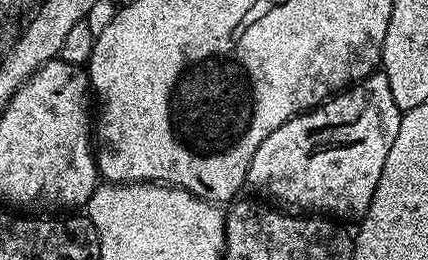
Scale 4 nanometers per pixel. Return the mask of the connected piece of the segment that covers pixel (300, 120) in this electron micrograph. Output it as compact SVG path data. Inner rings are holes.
M383 73L370 75L353 87L331 95L326 102L311 107L309 111L293 115L291 119L284 121L284 125L280 125L280 129L268 133L260 149L256 149L255 155L252 156L252 165L248 165L246 182L249 190L267 195L262 197L271 204L281 205L286 209L317 213L335 221L361 220L368 205L372 205L372 193L376 193L380 173L384 173L388 149L392 149L392 141L396 141L396 133L400 133L403 114L392 97L388 77Z

